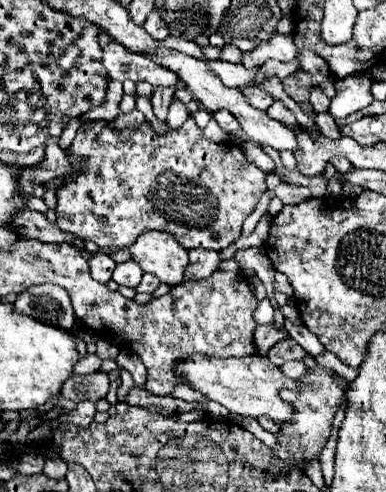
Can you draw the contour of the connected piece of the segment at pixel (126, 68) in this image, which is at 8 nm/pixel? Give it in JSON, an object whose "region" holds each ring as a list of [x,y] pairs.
{"region":[[[107,32],[99,34],[99,46],[103,50],[103,66],[111,80],[133,80],[149,82],[151,86],[175,86],[177,76],[171,70],[151,62],[145,54],[133,54],[115,42]]]}

